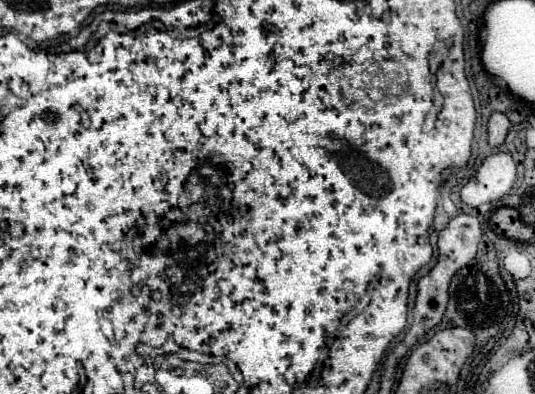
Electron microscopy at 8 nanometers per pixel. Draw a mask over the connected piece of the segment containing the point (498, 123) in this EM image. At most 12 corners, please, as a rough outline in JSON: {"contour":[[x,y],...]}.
{"contour":[[493,113],[487,125],[489,145],[503,145],[509,119]]}

